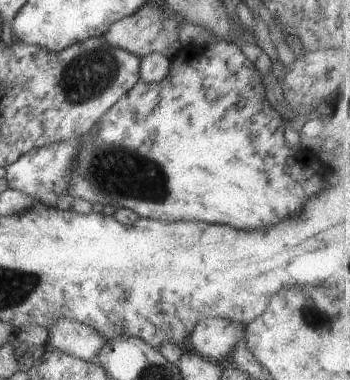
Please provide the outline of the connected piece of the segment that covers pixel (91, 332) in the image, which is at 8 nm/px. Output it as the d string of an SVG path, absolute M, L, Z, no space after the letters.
M57 318L48 327L51 347L73 357L94 363L104 337L88 325L65 318Z

